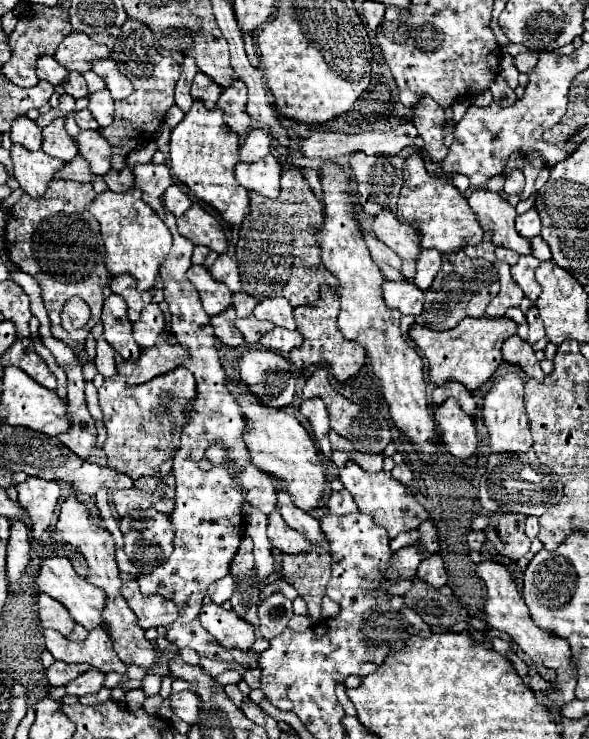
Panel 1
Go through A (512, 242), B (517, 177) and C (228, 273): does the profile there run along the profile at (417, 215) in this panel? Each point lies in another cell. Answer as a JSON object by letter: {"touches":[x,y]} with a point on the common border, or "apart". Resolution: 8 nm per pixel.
{"A":{"touches":[475,214]},"B":"apart","C":"apart"}

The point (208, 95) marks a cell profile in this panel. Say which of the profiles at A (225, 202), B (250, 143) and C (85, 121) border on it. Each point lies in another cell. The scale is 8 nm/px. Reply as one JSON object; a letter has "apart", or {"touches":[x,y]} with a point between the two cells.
{"A":{"touches":[204,104]},"B":"apart","C":"apart"}

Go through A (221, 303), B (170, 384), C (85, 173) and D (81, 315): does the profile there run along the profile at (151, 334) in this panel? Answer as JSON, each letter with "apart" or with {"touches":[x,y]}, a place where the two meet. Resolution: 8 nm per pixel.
{"A":"apart","B":"apart","C":"apart","D":"apart"}

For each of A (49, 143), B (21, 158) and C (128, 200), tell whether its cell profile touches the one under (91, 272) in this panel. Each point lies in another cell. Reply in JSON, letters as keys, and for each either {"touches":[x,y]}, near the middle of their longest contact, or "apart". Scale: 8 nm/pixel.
{"A":"apart","B":{"touches":[43,194]},"C":{"touches":[100,235]}}

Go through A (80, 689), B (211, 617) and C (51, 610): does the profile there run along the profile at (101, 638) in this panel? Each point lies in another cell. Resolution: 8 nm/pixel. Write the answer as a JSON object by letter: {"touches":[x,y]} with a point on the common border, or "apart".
{"A":{"touches":[99,669]},"B":"apart","C":{"touches":[56,630]}}

